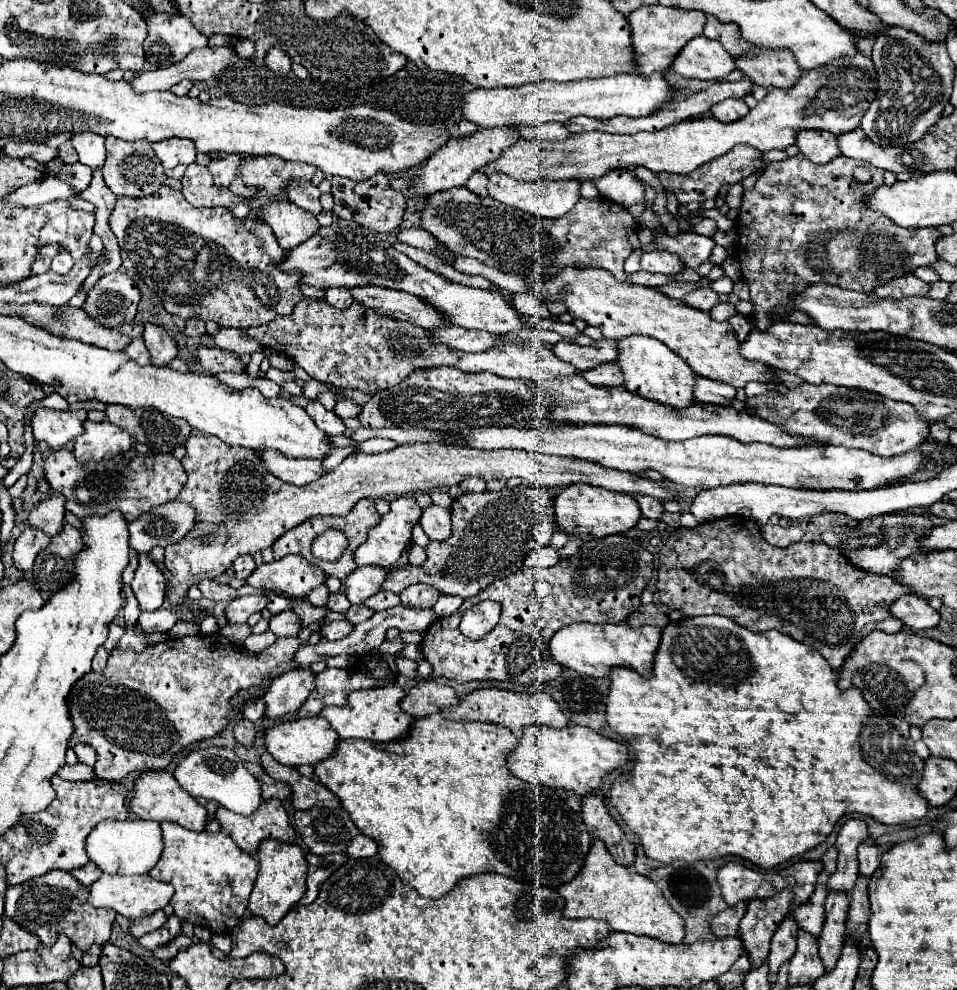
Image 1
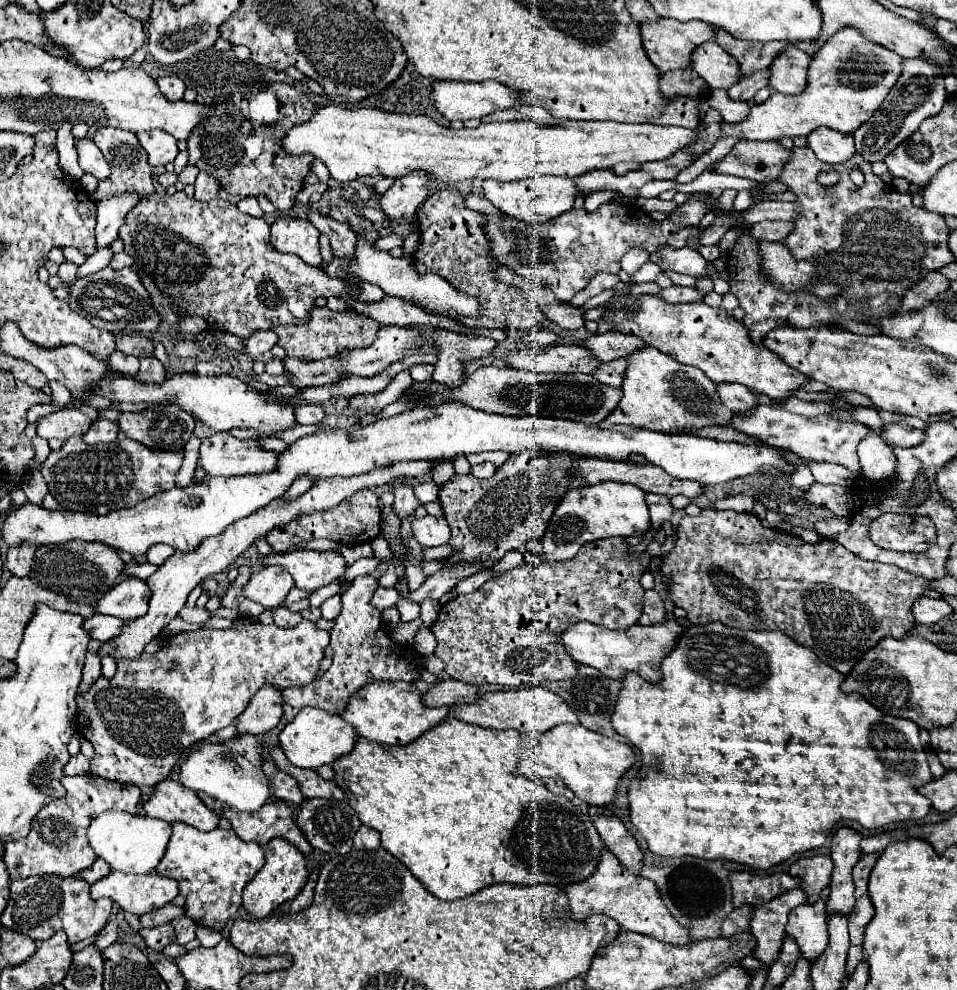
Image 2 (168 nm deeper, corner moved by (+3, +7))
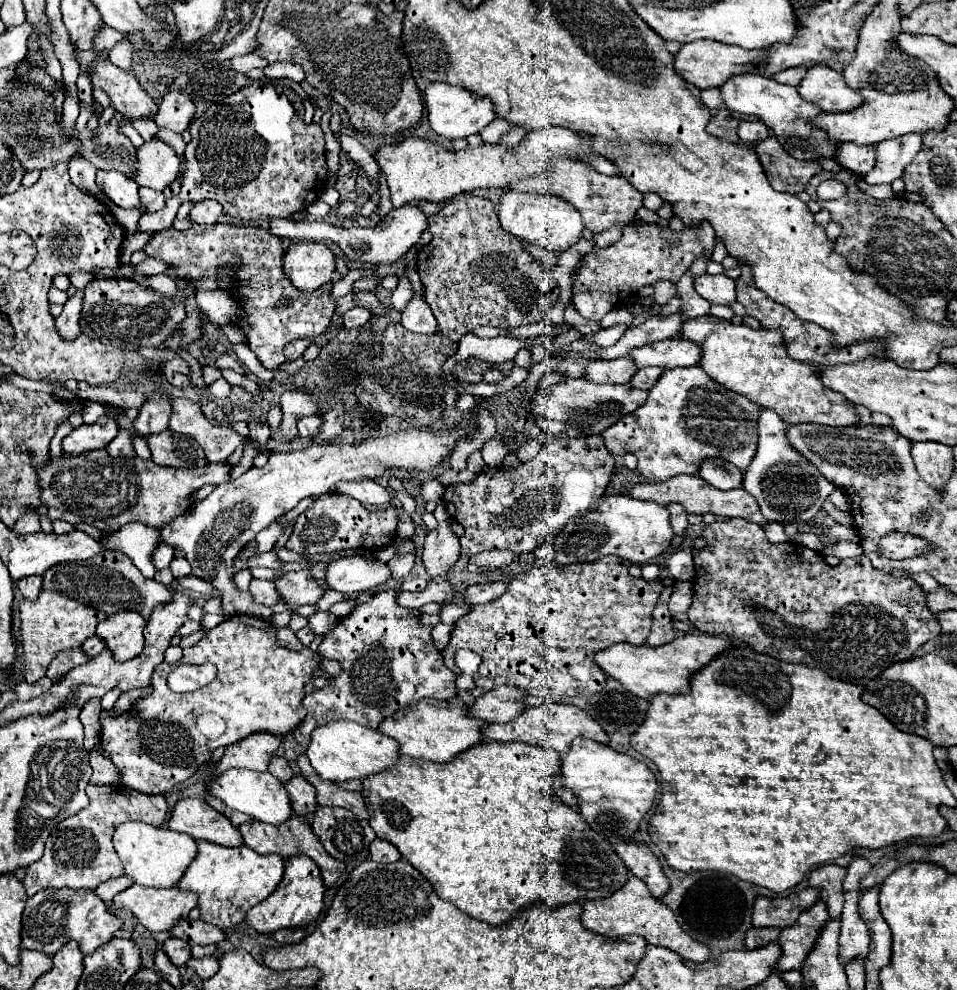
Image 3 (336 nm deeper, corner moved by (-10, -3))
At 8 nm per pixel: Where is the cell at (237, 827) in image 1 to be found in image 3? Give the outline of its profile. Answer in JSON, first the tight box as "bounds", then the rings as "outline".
{"bounds":[239,816,345,888],"outline":[[[293,816],[291,820],[287,820],[285,824],[279,824],[279,826],[273,826],[273,824],[263,824],[263,822],[251,822],[251,824],[243,824],[239,826],[241,834],[243,834],[243,840],[249,848],[253,848],[255,852],[259,854],[279,854],[283,858],[291,858],[291,856],[297,856],[297,854],[303,854],[303,856],[309,856],[311,860],[315,860],[315,864],[319,866],[321,870],[321,876],[323,876],[323,882],[327,888],[333,888],[335,882],[341,878],[341,874],[345,872],[345,862],[339,862],[335,858],[331,858],[327,854],[327,850],[323,848],[323,844],[319,842],[319,838],[313,834],[311,830],[311,824],[303,818],[303,816]]]}

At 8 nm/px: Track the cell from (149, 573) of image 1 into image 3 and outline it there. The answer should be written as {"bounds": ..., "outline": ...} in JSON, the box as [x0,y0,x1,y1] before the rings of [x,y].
{"bounds":[97,612,147,662],"outline":[[[119,612],[97,626],[97,636],[105,642],[117,662],[125,662],[143,650],[145,626],[147,622],[139,618],[139,614]]]}

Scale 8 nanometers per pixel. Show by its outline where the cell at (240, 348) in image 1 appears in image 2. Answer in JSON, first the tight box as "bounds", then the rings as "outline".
{"bounds":[242,330,276,358],"outline":[[[260,330],[260,332],[252,332],[248,338],[242,340],[242,350],[246,356],[258,358],[266,352],[270,352],[270,348],[276,344],[276,336],[272,330]]]}

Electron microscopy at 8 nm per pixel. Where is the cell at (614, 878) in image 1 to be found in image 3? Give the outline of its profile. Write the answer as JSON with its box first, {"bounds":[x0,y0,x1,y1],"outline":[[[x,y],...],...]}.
{"bounds":[581,876,711,964],"outline":[[[635,876],[629,878],[629,882],[627,882],[627,886],[623,886],[623,890],[617,890],[615,894],[611,894],[611,898],[587,900],[583,904],[581,922],[587,930],[593,930],[601,936],[621,938],[621,936],[627,936],[627,934],[637,934],[637,936],[643,936],[647,940],[647,944],[671,948],[673,952],[677,952],[685,960],[691,960],[691,962],[697,962],[697,964],[711,960],[709,948],[703,946],[701,942],[695,942],[689,934],[685,934],[685,930],[677,924],[671,910],[667,910],[667,906],[663,906],[661,900],[653,898],[649,894],[645,882],[635,878]]]}

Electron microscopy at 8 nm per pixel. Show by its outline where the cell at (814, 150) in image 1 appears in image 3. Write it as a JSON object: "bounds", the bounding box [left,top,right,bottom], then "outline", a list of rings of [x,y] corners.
{"bounds":[837,142,877,176],"outline":[[[851,142],[839,144],[837,162],[857,176],[867,174],[875,166],[875,158],[877,158],[875,146],[857,146]]]}

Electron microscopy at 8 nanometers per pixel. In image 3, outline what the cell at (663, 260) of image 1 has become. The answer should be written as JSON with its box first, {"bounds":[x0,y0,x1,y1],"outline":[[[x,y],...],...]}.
{"bounds":[695,274,735,306],"outline":[[[725,274],[699,276],[695,280],[695,290],[701,298],[705,298],[711,304],[731,306],[735,302],[735,282],[731,278],[727,278]]]}

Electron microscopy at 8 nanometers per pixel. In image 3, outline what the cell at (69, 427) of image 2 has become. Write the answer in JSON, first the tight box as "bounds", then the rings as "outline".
{"bounds":[63,416,117,454],"outline":[[[101,416],[95,424],[87,426],[79,426],[75,428],[65,440],[63,440],[63,450],[67,454],[87,454],[91,450],[101,450],[105,448],[115,436],[117,436],[117,424],[107,418],[107,416]]]}

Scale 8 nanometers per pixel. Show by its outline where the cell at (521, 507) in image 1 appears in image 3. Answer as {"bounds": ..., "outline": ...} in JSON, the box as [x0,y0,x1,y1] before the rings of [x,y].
{"bounds":[443,434,615,556],"outline":[[[591,434],[585,438],[563,436],[555,438],[555,442],[551,444],[545,444],[535,458],[515,468],[497,466],[479,472],[473,482],[447,486],[443,492],[443,504],[449,516],[465,528],[465,536],[461,538],[463,556],[497,548],[509,548],[515,554],[523,554],[533,552],[537,546],[545,542],[553,542],[567,522],[573,522],[575,518],[581,518],[583,514],[595,510],[611,482],[613,470],[615,458],[607,452],[601,434]]]}

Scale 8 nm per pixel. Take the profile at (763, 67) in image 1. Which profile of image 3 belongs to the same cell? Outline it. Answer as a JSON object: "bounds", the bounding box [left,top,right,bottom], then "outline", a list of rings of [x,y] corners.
{"bounds":[797,66,865,112],"outline":[[[827,66],[809,68],[797,90],[803,100],[823,108],[825,112],[849,112],[865,102],[859,92],[847,86],[841,72]]]}

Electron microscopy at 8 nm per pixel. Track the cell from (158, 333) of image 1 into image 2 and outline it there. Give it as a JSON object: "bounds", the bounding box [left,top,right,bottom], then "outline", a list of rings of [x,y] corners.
{"bounds":[138,356,166,382],"outline":[[[144,356],[140,360],[140,370],[138,370],[138,380],[150,380],[150,382],[158,382],[166,378],[166,368],[160,360],[156,360],[154,356]]]}

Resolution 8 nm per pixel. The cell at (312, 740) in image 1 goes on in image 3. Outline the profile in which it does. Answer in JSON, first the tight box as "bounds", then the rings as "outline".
{"bounds":[307,722,399,782],"outline":[[[329,722],[313,732],[307,756],[315,772],[329,782],[347,782],[353,778],[367,778],[371,774],[379,774],[383,770],[391,770],[395,762],[399,762],[399,744],[381,734],[379,730],[371,730],[359,726],[357,722]]]}

